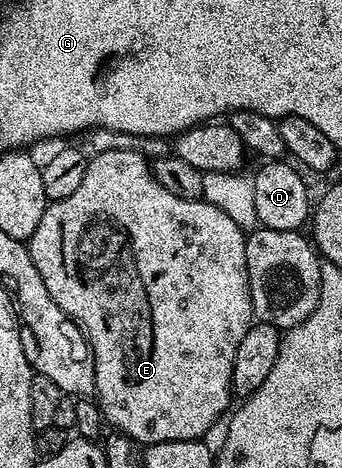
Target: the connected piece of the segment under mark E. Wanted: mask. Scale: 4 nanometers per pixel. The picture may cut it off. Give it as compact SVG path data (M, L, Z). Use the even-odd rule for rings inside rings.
M107 148L87 161L87 173L81 178L81 186L69 194L69 198L52 200L37 230L29 241L31 257L45 278L45 290L61 306L61 310L80 328L87 338L91 354L95 358L95 391L97 407L102 419L107 420L122 434L140 445L160 444L166 440L197 440L215 424L215 419L227 408L227 391L232 391L231 371L237 346L253 323L255 311L251 301L251 279L247 273L247 236L244 229L217 205L207 200L177 198L156 178L152 165L139 152L131 148Z

